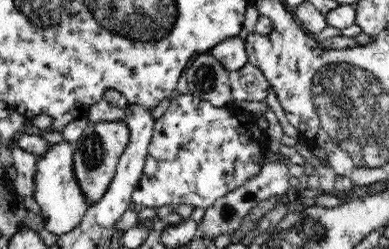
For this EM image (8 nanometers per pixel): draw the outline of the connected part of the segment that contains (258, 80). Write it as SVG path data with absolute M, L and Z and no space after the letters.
M246 63L240 70L229 72L229 85L236 101L263 101L268 94L269 82L256 66Z

